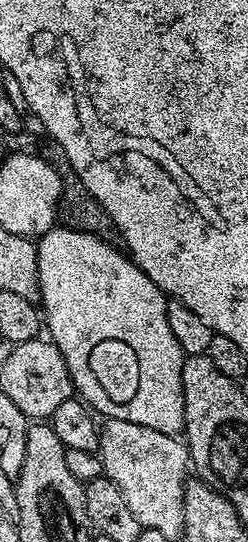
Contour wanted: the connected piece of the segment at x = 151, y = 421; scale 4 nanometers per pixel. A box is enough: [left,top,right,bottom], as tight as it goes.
[36,225,187,436]

